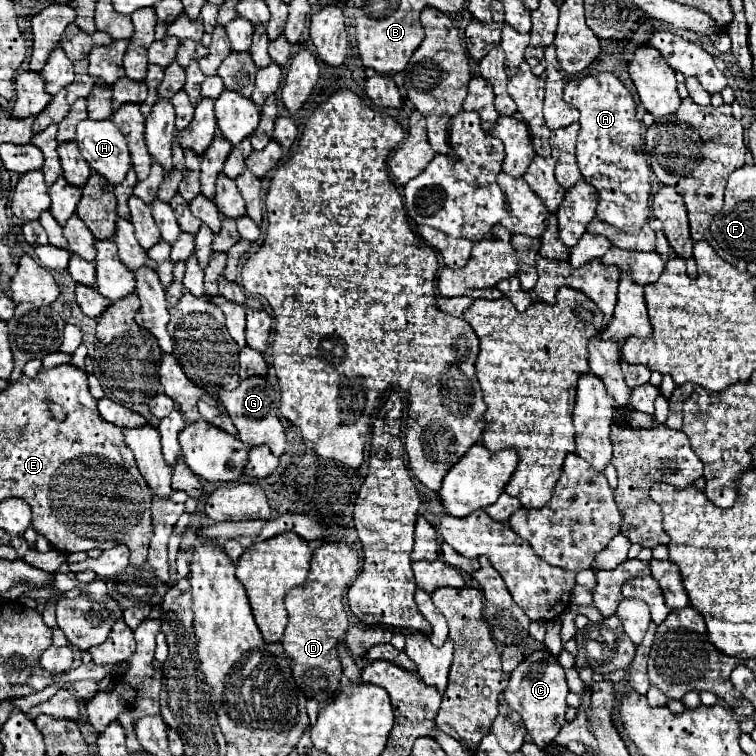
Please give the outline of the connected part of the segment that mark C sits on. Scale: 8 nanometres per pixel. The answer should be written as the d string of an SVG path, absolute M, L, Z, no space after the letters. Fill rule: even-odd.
M535 651L529 657L525 657L523 663L511 673L509 685L503 691L507 705L523 717L529 737L539 749L545 749L547 745L551 745L559 729L565 725L567 693L569 689L565 681L565 669L557 663L557 659L549 651Z

